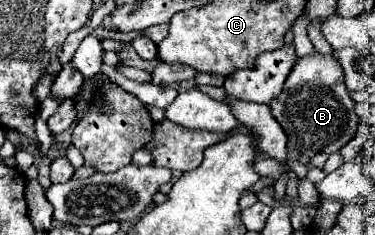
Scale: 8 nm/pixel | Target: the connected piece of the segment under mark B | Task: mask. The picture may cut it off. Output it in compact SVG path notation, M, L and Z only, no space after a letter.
M315 51L297 59L293 65L281 95L269 103L273 117L289 137L287 151L293 157L311 159L317 153L331 155L355 137L359 129L359 117L355 113L355 101L351 99L343 81L343 67L333 55Z

